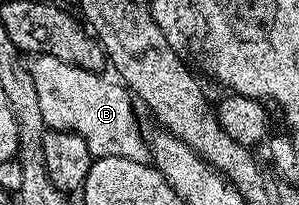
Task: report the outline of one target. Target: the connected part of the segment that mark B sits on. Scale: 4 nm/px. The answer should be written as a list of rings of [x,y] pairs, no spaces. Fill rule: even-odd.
[[[35,55],[32,60],[29,66],[37,89],[37,102],[41,104],[41,117],[50,130],[76,131],[85,137],[85,145],[89,145],[89,153],[95,159],[129,157],[141,163],[148,158],[145,135],[143,139],[139,119],[135,116],[136,104],[122,82],[106,79],[106,74],[97,71],[69,65],[52,55]]]

